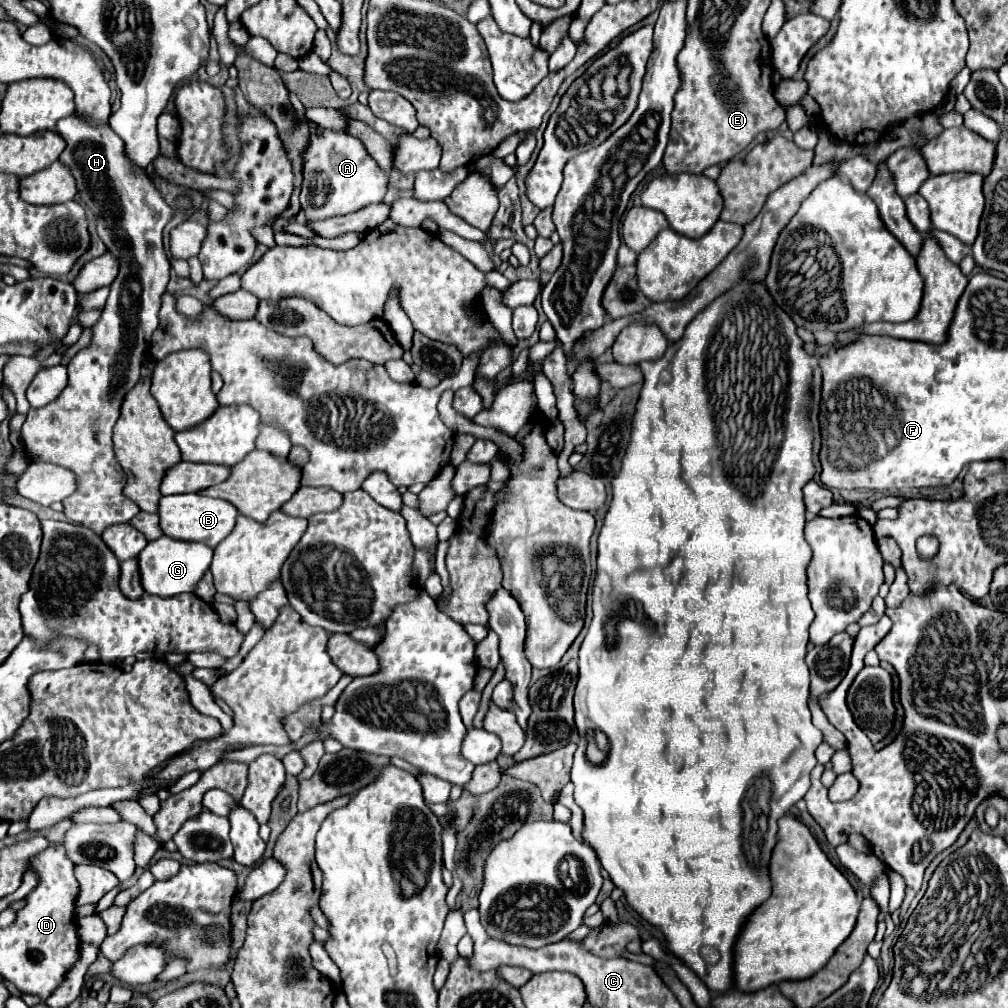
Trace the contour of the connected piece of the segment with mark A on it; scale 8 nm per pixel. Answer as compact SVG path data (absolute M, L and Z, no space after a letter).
M322 130L320 136L310 136L312 144L304 154L304 182L300 192L300 204L308 222L334 218L356 212L368 204L382 202L386 194L388 174L368 154L364 144L346 134Z

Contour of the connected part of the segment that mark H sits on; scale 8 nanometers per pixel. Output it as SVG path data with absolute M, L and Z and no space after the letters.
M72 114L62 118L56 124L56 132L66 140L66 148L60 154L60 162L66 164L72 176L76 178L80 202L96 218L96 232L104 240L108 252L116 256L120 272L116 276L116 282L110 284L110 296L104 306L104 314L94 326L94 338L92 338L94 342L88 348L82 348L70 360L68 386L62 390L62 394L44 408L30 408L26 422L22 426L22 440L24 440L26 454L32 462L52 462L74 472L76 492L62 502L64 516L68 522L82 524L94 530L96 534L102 534L104 528L112 524L130 522L140 512L140 508L122 494L122 488L126 484L126 474L112 452L112 426L118 420L118 410L124 400L124 394L140 378L142 360L148 352L150 338L158 328L160 300L162 300L162 294L166 292L168 272L170 272L170 264L162 248L162 230L166 222L174 216L174 208L162 200L160 192L156 190L148 174L140 166L132 164L132 160L126 154L124 142L110 128L88 126L78 114Z

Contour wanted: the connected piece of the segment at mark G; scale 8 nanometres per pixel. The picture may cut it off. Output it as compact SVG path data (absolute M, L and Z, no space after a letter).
M160 536L158 540L150 542L138 556L142 588L148 594L162 598L170 598L182 592L194 592L198 580L204 576L204 572L212 562L212 554L214 550L202 542L180 542L168 536Z

